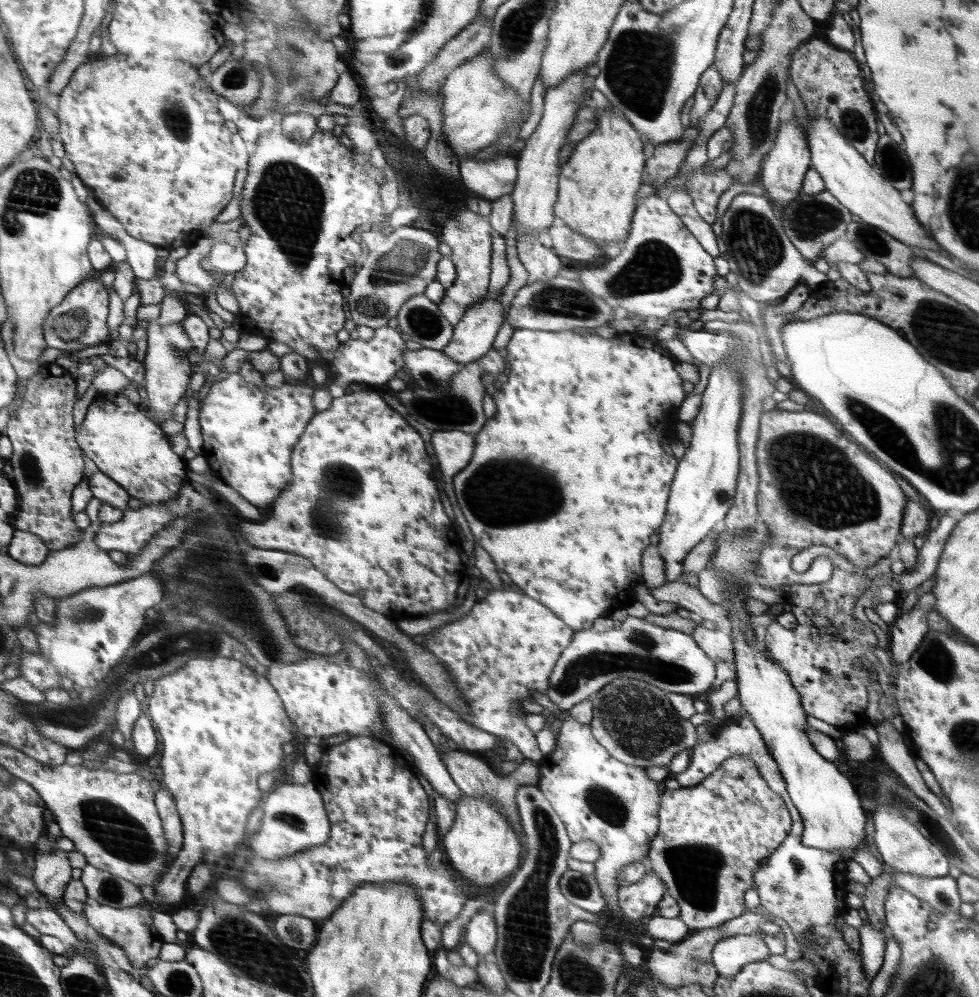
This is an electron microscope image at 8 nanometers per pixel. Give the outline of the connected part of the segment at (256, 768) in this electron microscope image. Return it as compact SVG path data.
M220 656L220 658L196 658L191 660L186 668L182 668L182 670L178 670L178 672L172 675L165 676L155 681L154 684L155 691L153 695L148 698L146 703L148 713L152 716L152 720L163 738L164 752L160 764L164 768L163 785L169 788L176 797L176 804L178 804L178 810L182 815L185 826L184 848L180 856L172 863L168 874L166 874L159 883L157 894L164 898L166 903L178 904L185 903L190 878L200 863L206 860L212 862L230 862L230 859L232 859L232 850L234 850L236 844L242 842L242 838L244 838L244 832L246 832L244 826L246 826L246 822L248 822L248 816L250 816L250 812L258 806L258 802L260 802L260 798L262 798L262 792L258 790L258 784L256 784L256 782L258 782L258 776L260 776L260 774L266 774L266 772L274 772L274 768L280 766L280 762L282 762L282 758L284 758L284 754L282 754L282 744L286 744L286 742L292 740L292 726L290 726L290 720L288 720L289 715L275 687L270 686L264 676L256 674L254 670L250 670L248 666L244 666L242 662L238 662L238 660L234 660L234 658L224 658L224 656Z

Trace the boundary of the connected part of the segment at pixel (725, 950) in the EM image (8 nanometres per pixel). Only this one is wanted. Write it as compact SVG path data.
M735 935L720 940L711 952L711 961L719 976L732 980L744 966L752 962L767 959L771 955L762 936Z

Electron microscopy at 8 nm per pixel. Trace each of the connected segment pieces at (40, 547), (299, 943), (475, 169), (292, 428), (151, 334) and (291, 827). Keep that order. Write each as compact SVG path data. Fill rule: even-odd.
M18 529L16 537L7 548L7 552L20 562L39 565L48 560L53 550L42 537Z
M284 916L274 922L276 934L288 946L294 948L310 948L316 940L316 924L304 916Z
M512 156L475 160L466 158L459 163L460 179L466 189L490 202L514 193L516 160Z
M237 372L215 383L209 390L201 408L201 424L205 436L203 455L210 462L212 471L250 504L263 507L276 500L284 485L290 482L294 444L299 442L312 418L316 416L316 410L312 406L312 394L316 388L318 384L312 384L311 378L306 381L287 380L280 388L270 388L266 384L264 387L256 387L254 382L248 382Z
M158 319L150 322L148 327L148 349L145 362L147 363L147 391L149 393L150 409L156 412L156 416L162 418L160 426L163 422L174 420L173 410L178 407L178 402L186 396L190 382L192 382L192 374L196 369L195 358L190 355L190 352L197 348L196 343L190 338L185 326L181 323L169 324L162 326Z
M309 781L306 784L277 782L265 795L261 809L264 810L262 825L258 833L254 833L252 838L249 837L250 842L247 845L249 853L272 861L328 842L330 821L322 796L313 782Z

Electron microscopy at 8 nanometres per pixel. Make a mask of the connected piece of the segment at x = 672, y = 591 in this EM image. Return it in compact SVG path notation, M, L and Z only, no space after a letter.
M682 580L666 582L662 586L649 589L656 600L676 602L680 608L689 610L697 620L724 622L729 618L725 606L710 602L695 586Z

